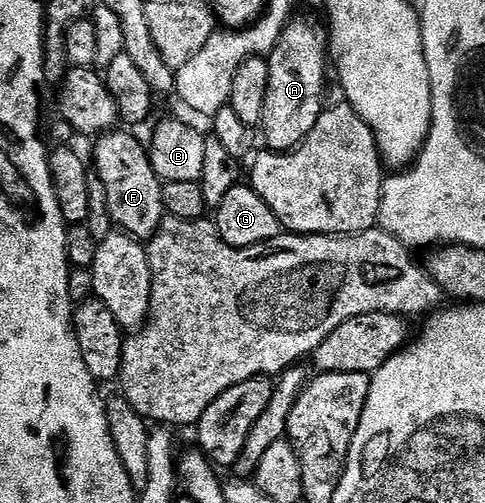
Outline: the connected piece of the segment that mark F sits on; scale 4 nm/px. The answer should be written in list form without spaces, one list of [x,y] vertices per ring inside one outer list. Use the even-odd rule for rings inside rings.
[[[108,132],[97,137],[94,142],[96,143],[96,170],[94,166],[94,174],[95,177],[96,174],[100,177],[101,183],[99,182],[99,185],[108,201],[108,216],[123,233],[129,234],[137,240],[151,240],[159,230],[160,223],[166,217],[161,180],[154,172],[152,159],[145,143],[143,146],[132,134],[112,133]]]

